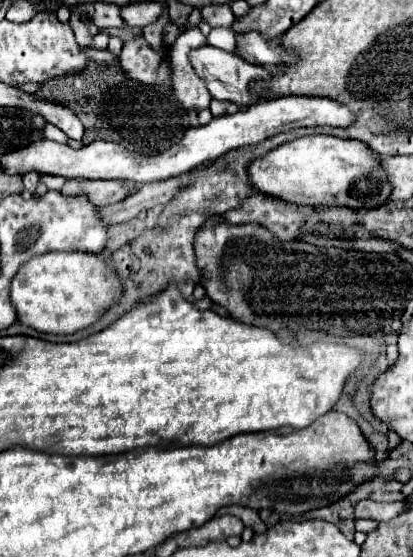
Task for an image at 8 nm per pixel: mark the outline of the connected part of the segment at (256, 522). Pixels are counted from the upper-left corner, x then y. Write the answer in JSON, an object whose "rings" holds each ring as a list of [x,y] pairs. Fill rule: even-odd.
{"rings":[[[229,505],[229,507],[220,508],[216,515],[217,517],[223,515],[223,513],[231,513],[235,517],[239,517],[243,521],[245,527],[251,527],[255,533],[261,533],[261,531],[267,531],[265,523],[259,519],[259,513],[255,509],[249,509],[249,507],[243,507],[243,505]]]}

